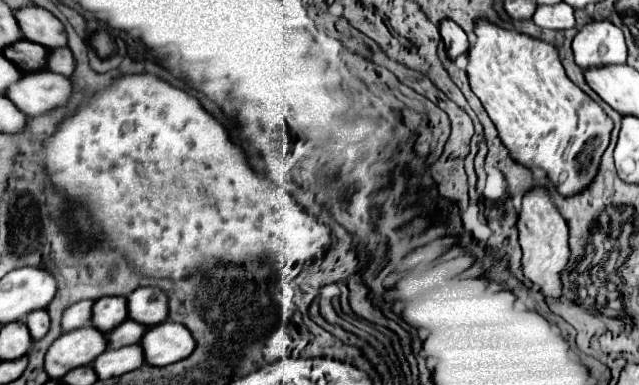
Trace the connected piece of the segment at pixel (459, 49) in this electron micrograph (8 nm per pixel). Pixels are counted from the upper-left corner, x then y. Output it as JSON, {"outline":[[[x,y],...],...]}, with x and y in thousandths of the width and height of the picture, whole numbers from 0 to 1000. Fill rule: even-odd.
{"outline":[[[690,55],[687,65],[687,81],[690,81],[690,96],[696,106],[696,132],[700,132],[700,148],[706,158],[712,158],[721,143],[731,143],[734,138],[734,96],[731,86],[709,55]]]}

